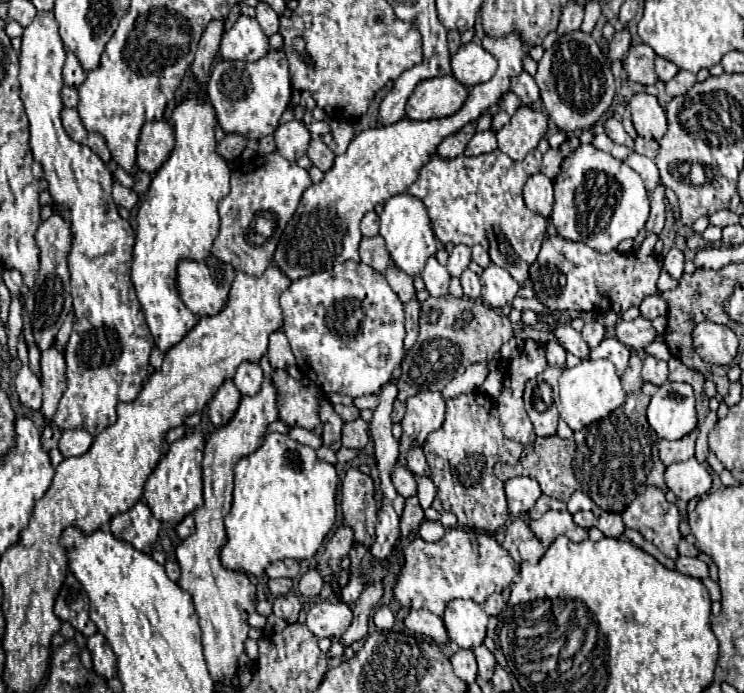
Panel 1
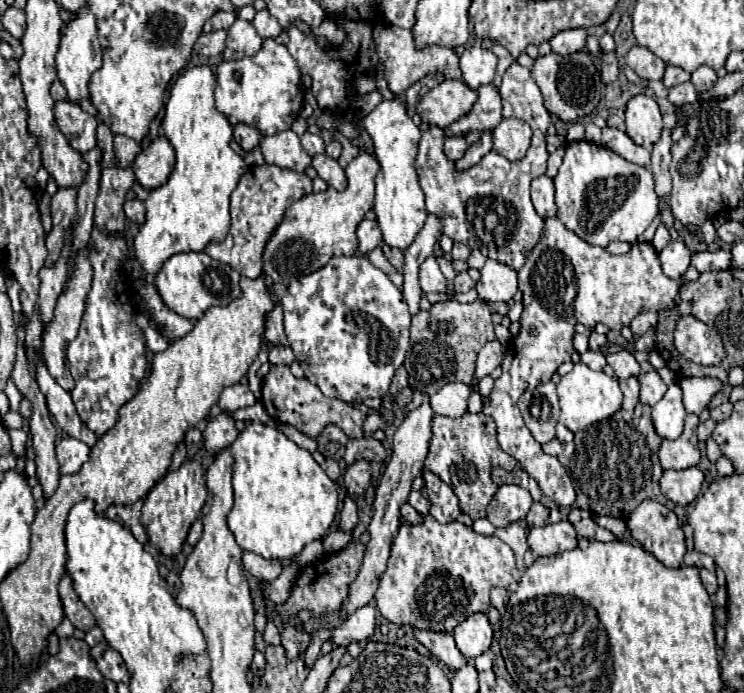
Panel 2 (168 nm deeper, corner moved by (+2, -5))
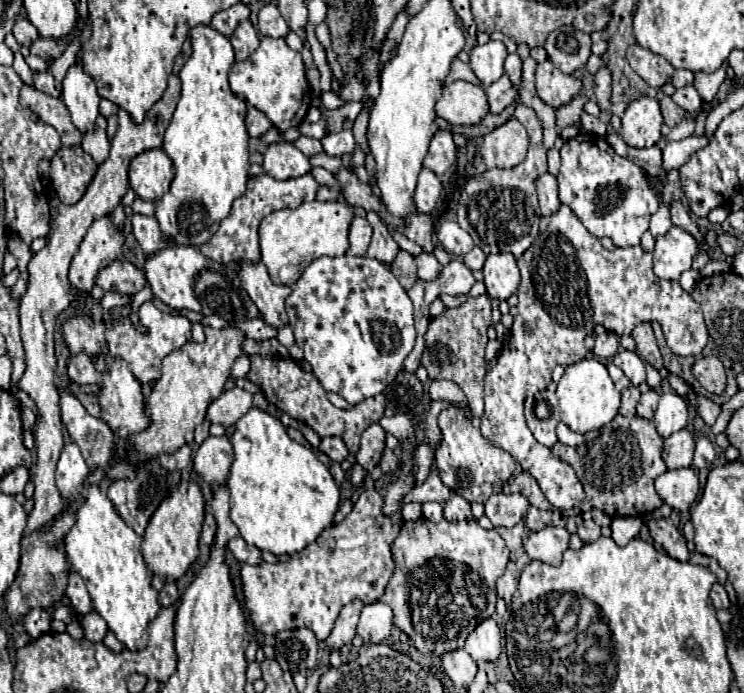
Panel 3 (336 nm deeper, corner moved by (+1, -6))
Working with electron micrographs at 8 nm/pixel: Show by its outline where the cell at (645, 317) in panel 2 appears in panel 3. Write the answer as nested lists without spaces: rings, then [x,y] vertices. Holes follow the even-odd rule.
[[[641,323],[641,325],[637,325],[637,327],[633,329],[631,337],[633,337],[635,343],[637,343],[639,355],[641,355],[647,363],[651,363],[651,365],[655,365],[657,369],[661,369],[661,367],[663,367],[663,359],[661,359],[659,347],[657,347],[657,343],[655,343],[651,323]]]

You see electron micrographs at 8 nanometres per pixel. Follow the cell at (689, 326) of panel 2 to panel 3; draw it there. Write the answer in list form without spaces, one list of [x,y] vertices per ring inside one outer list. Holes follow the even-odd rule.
[[[561,205],[559,211],[549,217],[541,217],[539,235],[535,243],[517,259],[517,265],[521,271],[521,285],[517,291],[519,315],[515,317],[515,323],[511,327],[511,335],[507,339],[509,345],[503,345],[497,357],[497,365],[493,365],[491,371],[485,375],[485,413],[481,417],[481,433],[493,445],[511,453],[511,457],[523,467],[523,471],[535,477],[535,481],[539,483],[541,491],[545,493],[547,501],[553,507],[571,509],[585,499],[583,487],[575,471],[571,469],[571,465],[557,459],[549,451],[549,447],[537,443],[537,439],[529,431],[526,419],[523,417],[523,401],[527,394],[535,394],[547,387],[555,365],[567,367],[579,363],[585,357],[583,339],[593,331],[597,323],[621,337],[621,335],[631,335],[633,327],[643,321],[657,321],[663,327],[669,349],[681,357],[701,355],[703,349],[707,347],[709,335],[697,301],[693,301],[691,295],[685,289],[681,289],[679,281],[661,281],[653,273],[653,255],[649,251],[645,251],[641,245],[615,249],[615,251],[603,249],[601,241],[589,235],[589,231],[583,227],[583,223],[575,217],[575,213],[567,205]],[[523,325],[531,325],[535,327],[535,331],[527,335],[523,333]]]

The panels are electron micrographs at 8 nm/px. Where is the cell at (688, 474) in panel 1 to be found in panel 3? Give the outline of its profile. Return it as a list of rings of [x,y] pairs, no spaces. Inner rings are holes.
[[[693,467],[673,469],[673,471],[665,471],[661,477],[657,477],[655,489],[667,505],[685,513],[685,511],[689,511],[691,503],[697,499],[699,479],[697,479],[697,473]]]

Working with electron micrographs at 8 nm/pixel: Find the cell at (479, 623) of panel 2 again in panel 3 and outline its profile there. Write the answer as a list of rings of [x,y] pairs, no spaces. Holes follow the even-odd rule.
[[[493,619],[479,623],[463,647],[475,661],[495,661],[501,653],[501,631]]]

